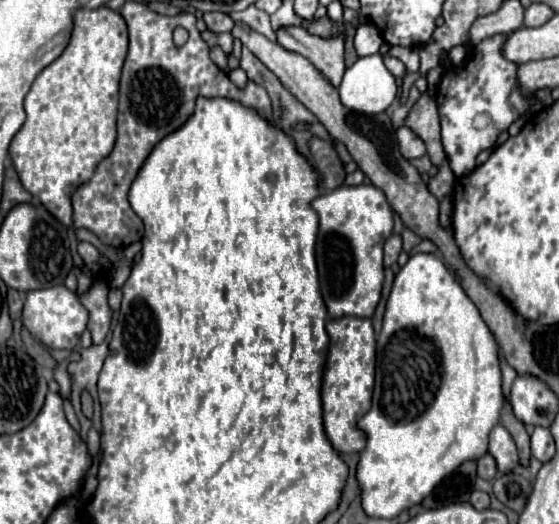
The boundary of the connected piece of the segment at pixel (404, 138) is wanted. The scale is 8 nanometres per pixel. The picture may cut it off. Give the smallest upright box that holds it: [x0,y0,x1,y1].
[396,126,426,160]

